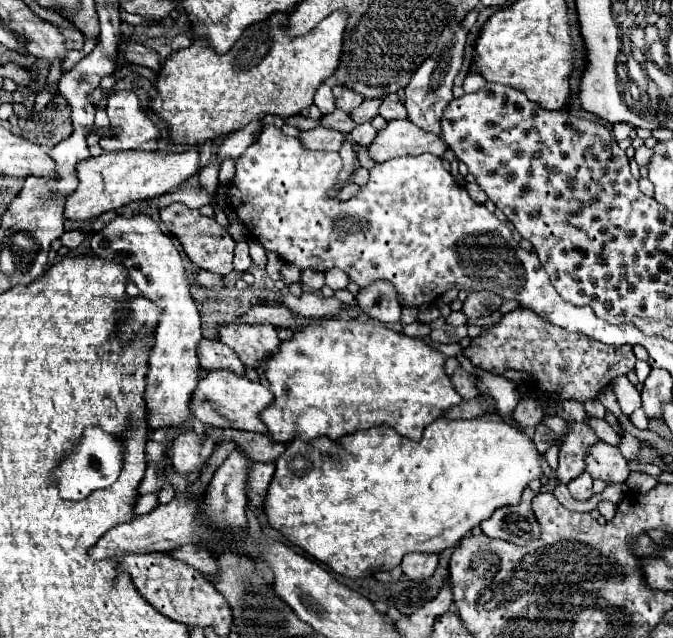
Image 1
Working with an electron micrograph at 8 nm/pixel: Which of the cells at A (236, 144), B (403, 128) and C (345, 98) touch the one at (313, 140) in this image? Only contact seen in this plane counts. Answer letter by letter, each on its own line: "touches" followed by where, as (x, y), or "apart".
A: apart
B: apart
C: apart

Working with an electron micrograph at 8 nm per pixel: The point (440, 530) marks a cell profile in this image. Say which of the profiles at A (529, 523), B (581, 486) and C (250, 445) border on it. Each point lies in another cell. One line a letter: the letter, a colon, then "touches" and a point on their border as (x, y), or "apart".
A: touches (504, 506)
B: apart
C: touches (283, 453)

